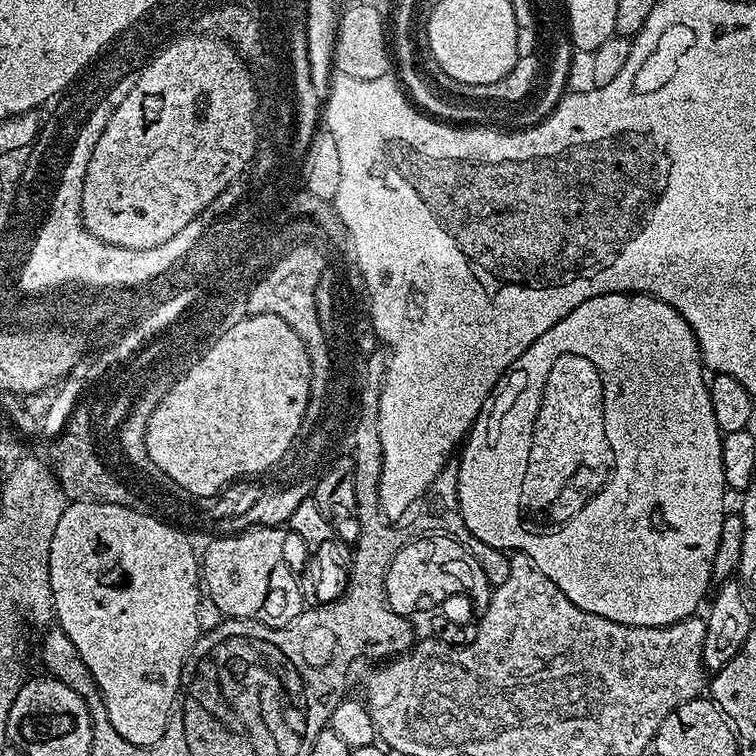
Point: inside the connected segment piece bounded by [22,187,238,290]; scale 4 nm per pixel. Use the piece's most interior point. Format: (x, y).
(80, 255)

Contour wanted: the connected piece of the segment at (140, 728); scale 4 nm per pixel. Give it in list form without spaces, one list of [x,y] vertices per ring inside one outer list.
[[[73,500],[65,503],[62,518],[58,518],[58,526],[54,526],[54,538],[50,538],[50,590],[55,623],[66,634],[66,638],[74,642],[82,662],[86,662],[86,670],[90,670],[100,697],[104,699],[110,726],[114,726],[114,730],[118,730],[118,734],[122,734],[126,742],[139,748],[152,748],[159,744],[162,734],[169,728],[174,716],[174,705],[182,688],[188,655],[202,635],[198,626],[198,606],[202,599],[202,564],[198,559],[198,552],[192,549],[191,542],[183,534],[179,527],[164,520],[147,520],[144,516],[122,508],[95,504],[89,500]]]

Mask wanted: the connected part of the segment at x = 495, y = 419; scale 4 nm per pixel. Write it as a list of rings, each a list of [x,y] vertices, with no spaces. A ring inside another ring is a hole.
[[[613,294],[611,296],[599,296],[598,298],[590,298],[589,302],[592,308],[580,308],[575,312],[566,314],[568,324],[562,322],[562,326],[550,326],[550,330],[546,330],[546,334],[542,334],[542,338],[538,338],[532,345],[536,350],[536,356],[530,356],[528,364],[520,364],[520,372],[516,372],[516,367],[511,364],[507,370],[508,377],[501,379],[498,390],[493,392],[488,403],[484,405],[484,409],[478,414],[475,424],[472,425],[471,432],[468,433],[462,444],[462,451],[459,453],[458,461],[460,464],[460,473],[458,474],[458,498],[460,499],[460,508],[465,526],[468,528],[468,536],[471,539],[480,540],[479,543],[486,547],[499,548],[501,550],[514,550],[514,542],[506,532],[506,520],[512,518],[512,480],[516,476],[516,470],[520,468],[520,452],[528,452],[528,456],[524,456],[524,472],[520,475],[520,496],[516,496],[516,520],[520,520],[520,532],[524,532],[524,536],[532,536],[530,548],[525,550],[525,554],[532,559],[534,566],[538,566],[538,570],[542,570],[542,574],[546,574],[546,578],[550,578],[550,582],[554,582],[558,586],[558,590],[562,590],[562,594],[566,594],[566,598],[570,598],[570,602],[574,602],[574,606],[578,606],[582,610],[586,610],[590,614],[598,614],[602,618],[610,618],[610,622],[618,622],[626,626],[646,626],[647,628],[665,628],[679,620],[685,620],[687,616],[697,615],[700,603],[709,595],[708,587],[714,584],[712,578],[712,567],[714,566],[714,554],[718,554],[718,538],[722,538],[722,522],[726,515],[724,509],[724,492],[726,493],[726,485],[724,483],[724,475],[722,474],[722,442],[724,437],[718,426],[718,422],[714,422],[714,406],[710,406],[710,394],[708,393],[709,381],[706,379],[706,369],[704,361],[700,358],[700,347],[696,341],[694,330],[690,330],[690,326],[686,322],[686,318],[682,318],[682,314],[678,314],[678,310],[674,310],[674,306],[670,306],[666,302],[662,302],[656,296],[646,296],[643,294]],[[560,534],[560,540],[543,540],[544,536],[556,536]]]

